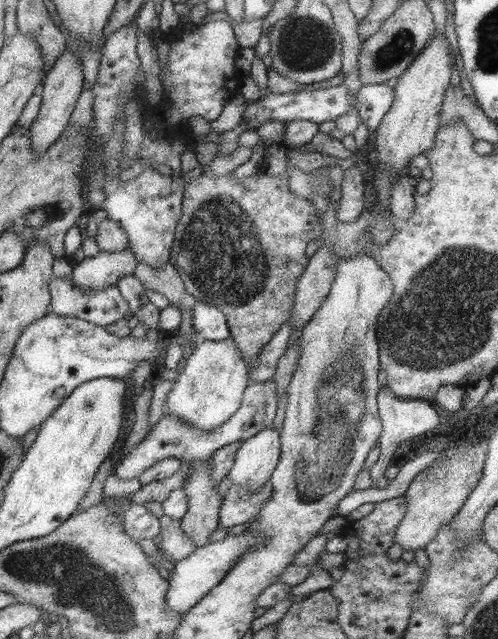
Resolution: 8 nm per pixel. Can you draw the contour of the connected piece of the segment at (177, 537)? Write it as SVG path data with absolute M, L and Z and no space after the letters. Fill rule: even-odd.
M163 514L158 517L161 552L174 563L187 558L196 548L196 544L180 530L180 520L172 520Z

